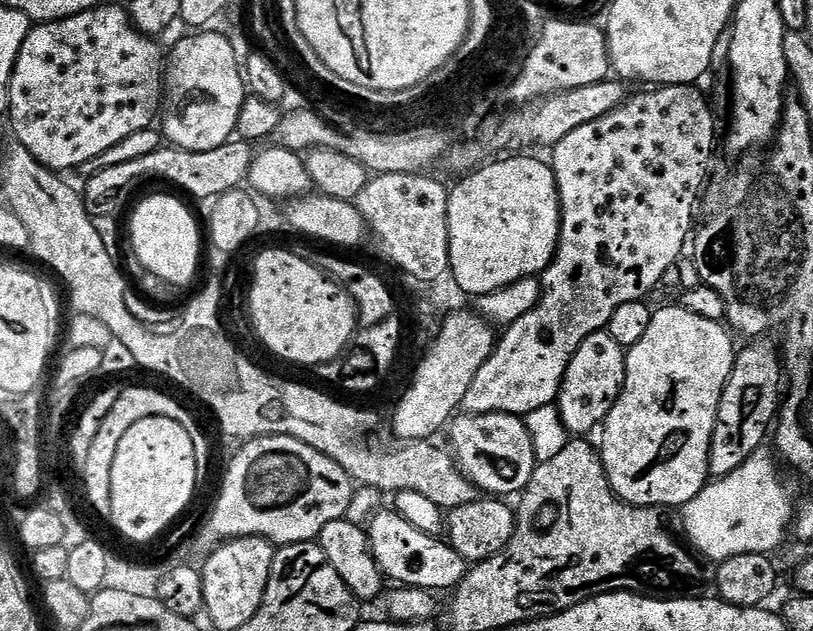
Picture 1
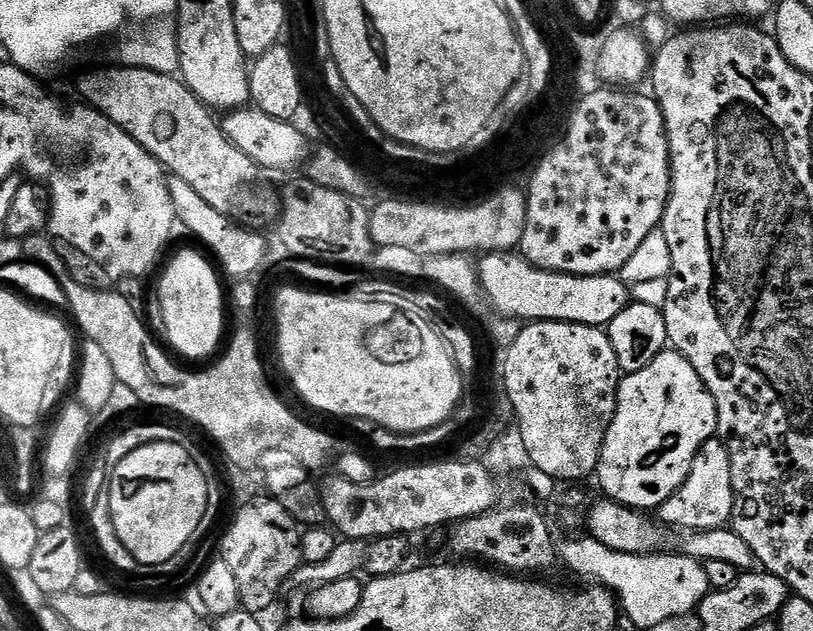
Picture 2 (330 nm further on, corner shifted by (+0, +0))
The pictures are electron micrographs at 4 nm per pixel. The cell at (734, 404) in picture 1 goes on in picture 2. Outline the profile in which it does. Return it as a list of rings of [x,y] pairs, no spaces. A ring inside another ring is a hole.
[[[708,439],[698,450],[686,482],[682,482],[679,490],[665,504],[660,505],[658,509],[659,523],[669,529],[671,529],[670,527],[684,528],[680,530],[694,532],[725,527],[736,511],[736,495],[734,494],[730,458],[728,446],[723,439]]]

